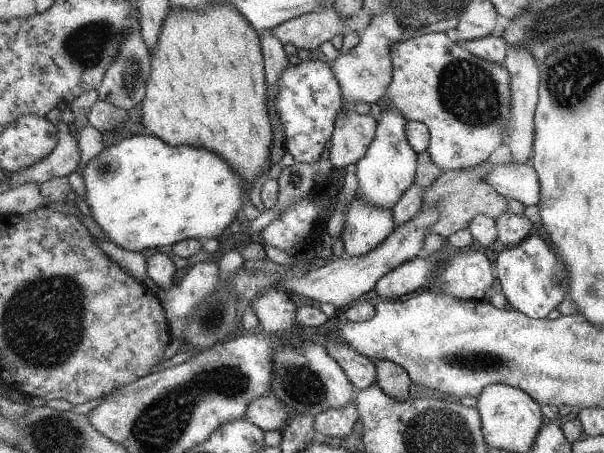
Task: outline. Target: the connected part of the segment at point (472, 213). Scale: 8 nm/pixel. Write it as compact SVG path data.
M487 162L478 165L476 171L470 169L446 171L432 186L425 189L421 208L426 210L426 206L440 202L440 212L442 212L438 216L438 222L432 226L432 234L438 234L438 236L444 236L448 239L451 234L458 232L458 230L469 228L469 224L475 216L486 215L496 219L504 212L507 213L508 201L506 198L490 182L484 180L486 172L494 164L498 163Z

